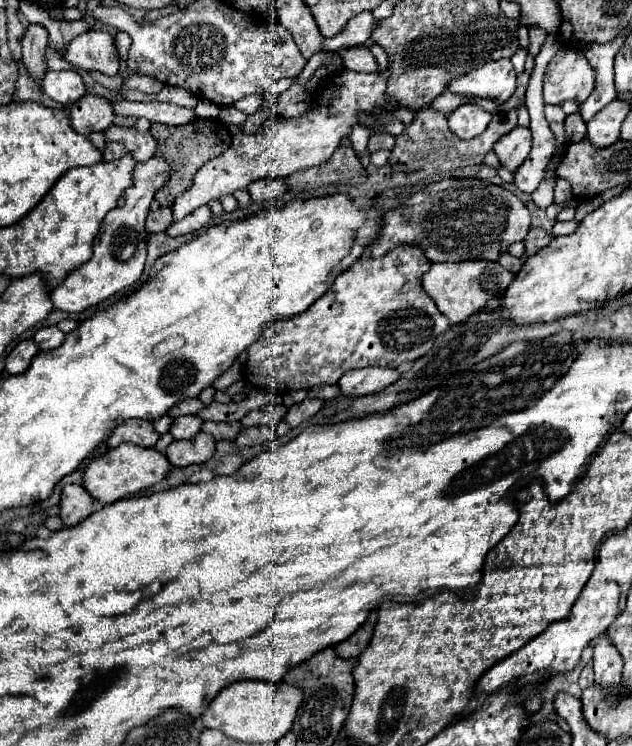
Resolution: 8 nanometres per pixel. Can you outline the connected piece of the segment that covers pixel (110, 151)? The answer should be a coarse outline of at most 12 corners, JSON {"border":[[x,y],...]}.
{"border":[[107,144],[103,160],[123,158],[129,150],[123,144]]}

